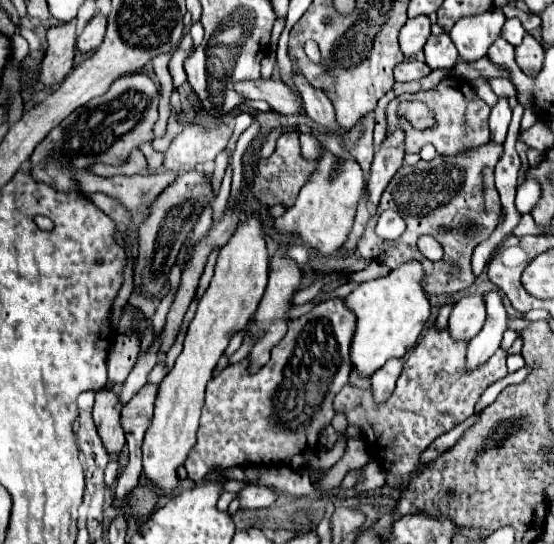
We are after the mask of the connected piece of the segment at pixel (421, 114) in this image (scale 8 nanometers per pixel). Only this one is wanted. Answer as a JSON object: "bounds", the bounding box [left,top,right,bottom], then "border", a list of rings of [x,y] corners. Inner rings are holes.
{"bounds":[398,100,436,129],"border":[[[419,100],[404,101],[404,103],[398,107],[398,113],[400,113],[402,117],[406,117],[406,119],[410,121],[410,125],[416,123],[414,129],[430,129],[430,127],[436,125],[434,111]]]}

